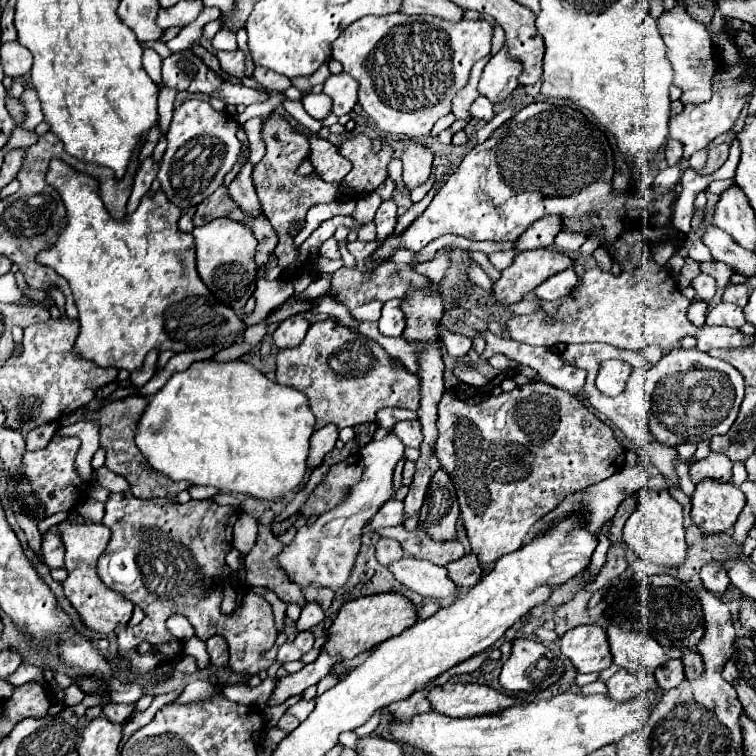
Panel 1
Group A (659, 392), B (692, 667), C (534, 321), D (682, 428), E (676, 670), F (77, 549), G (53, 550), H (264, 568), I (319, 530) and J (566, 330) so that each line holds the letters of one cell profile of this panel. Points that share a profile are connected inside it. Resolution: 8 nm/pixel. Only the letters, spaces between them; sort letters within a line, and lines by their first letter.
A D
B
C J
E
F
G
H
I

